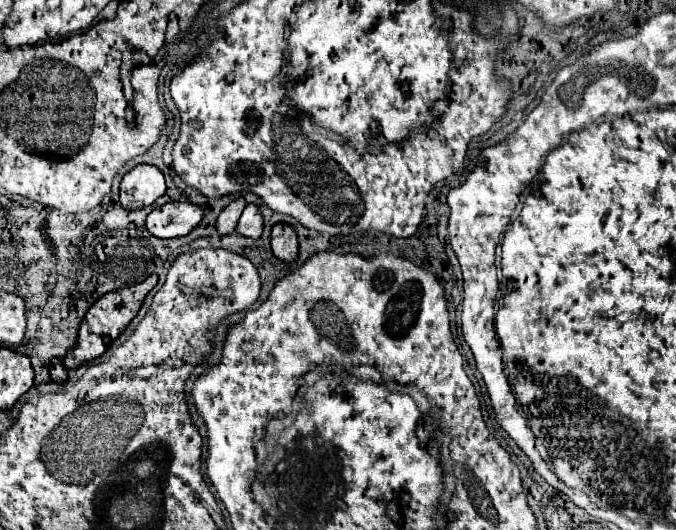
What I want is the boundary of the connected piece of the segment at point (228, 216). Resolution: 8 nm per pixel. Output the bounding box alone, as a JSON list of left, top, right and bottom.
[216,198,246,236]

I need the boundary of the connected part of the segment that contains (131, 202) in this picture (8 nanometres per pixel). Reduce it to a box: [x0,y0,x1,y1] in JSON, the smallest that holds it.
[120,164,164,210]

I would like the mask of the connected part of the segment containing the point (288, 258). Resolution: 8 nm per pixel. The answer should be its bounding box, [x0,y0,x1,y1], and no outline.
[270,224,298,262]

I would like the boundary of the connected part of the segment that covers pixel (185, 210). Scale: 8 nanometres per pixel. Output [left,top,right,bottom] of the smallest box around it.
[146,202,204,238]

